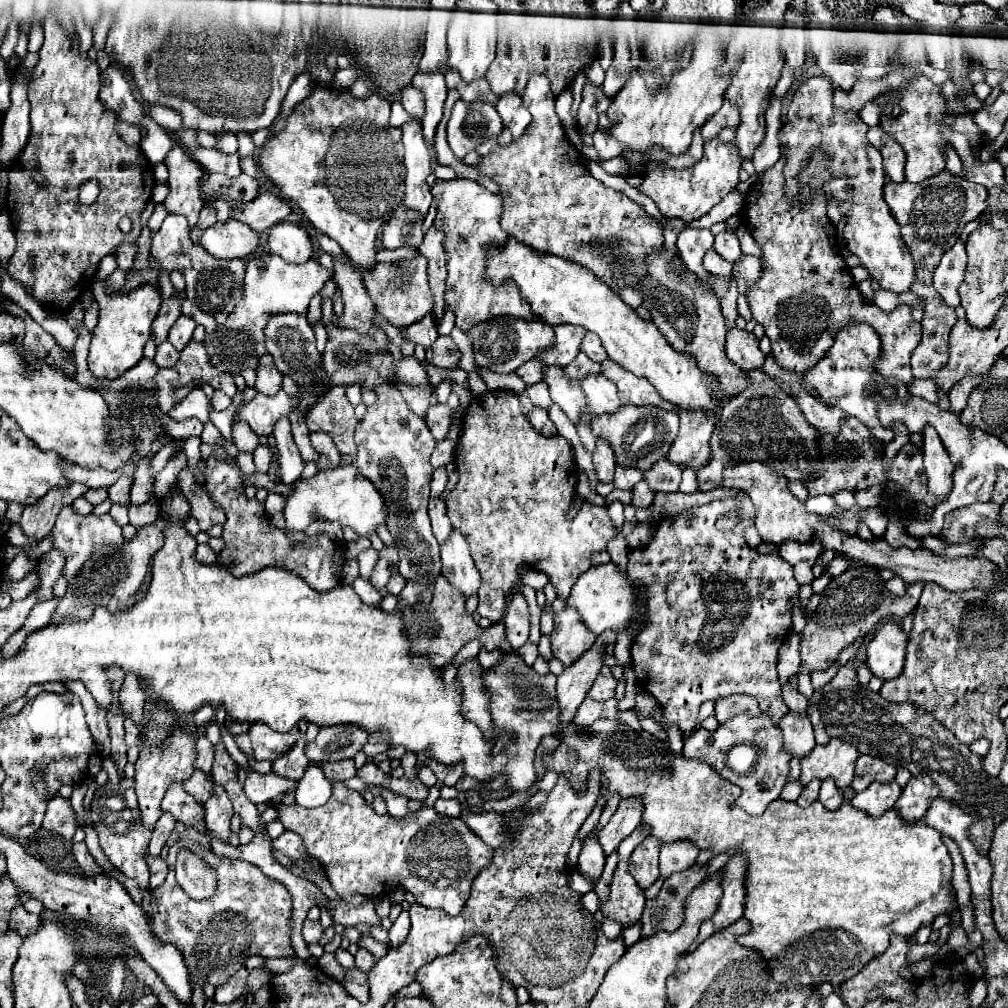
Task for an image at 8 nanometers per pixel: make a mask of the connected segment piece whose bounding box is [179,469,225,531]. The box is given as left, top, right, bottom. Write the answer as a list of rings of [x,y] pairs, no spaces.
[[[183,469],[179,473],[179,489],[191,503],[191,517],[199,521],[201,531],[207,531],[213,525],[225,523],[225,511],[223,507],[215,505],[203,485],[197,485],[195,475],[189,469]]]

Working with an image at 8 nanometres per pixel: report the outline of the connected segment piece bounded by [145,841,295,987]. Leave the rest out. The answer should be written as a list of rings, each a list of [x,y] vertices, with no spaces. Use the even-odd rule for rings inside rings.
[[[175,843],[169,847],[167,855],[169,875],[165,883],[157,889],[151,889],[151,913],[145,911],[145,917],[151,921],[151,933],[161,943],[175,945],[185,959],[189,969],[191,987],[211,983],[215,987],[223,985],[233,971],[245,965],[247,957],[261,955],[267,959],[275,957],[295,957],[291,947],[291,893],[283,883],[267,877],[257,865],[227,859],[209,853],[197,843]],[[181,847],[199,849],[201,859],[207,867],[217,873],[217,891],[205,899],[195,901],[188,897],[175,879],[175,862]]]

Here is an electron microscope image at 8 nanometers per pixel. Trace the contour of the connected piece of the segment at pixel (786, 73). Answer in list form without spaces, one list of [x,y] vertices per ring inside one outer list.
[[[787,65],[783,67],[781,79],[779,79],[779,83],[777,83],[777,89],[773,91],[775,97],[779,97],[779,99],[785,97],[785,93],[789,91],[789,87],[791,87],[791,83],[793,83],[793,73],[795,73],[795,69],[791,69],[791,67],[787,67]]]

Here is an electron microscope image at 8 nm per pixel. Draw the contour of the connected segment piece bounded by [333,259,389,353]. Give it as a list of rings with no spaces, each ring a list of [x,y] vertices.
[[[335,259],[333,281],[337,283],[345,303],[343,315],[337,317],[337,327],[355,329],[361,335],[369,335],[377,343],[379,353],[389,353],[387,333],[375,323],[373,301],[369,301],[369,295],[361,285],[361,273],[341,259]]]

